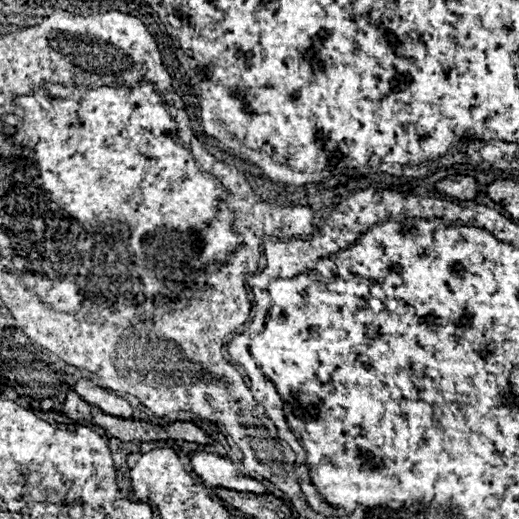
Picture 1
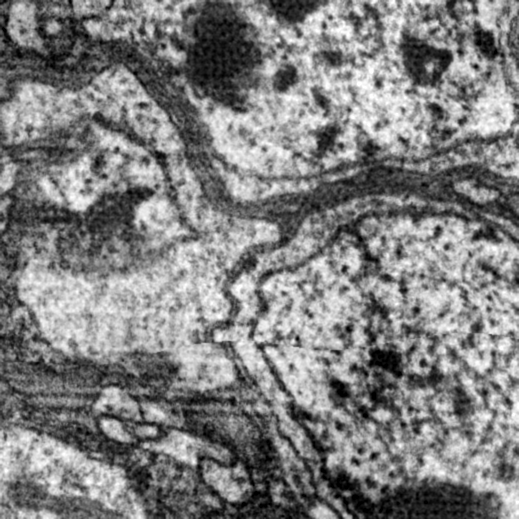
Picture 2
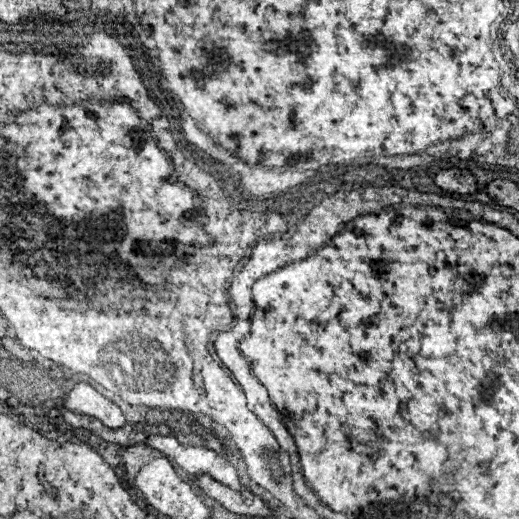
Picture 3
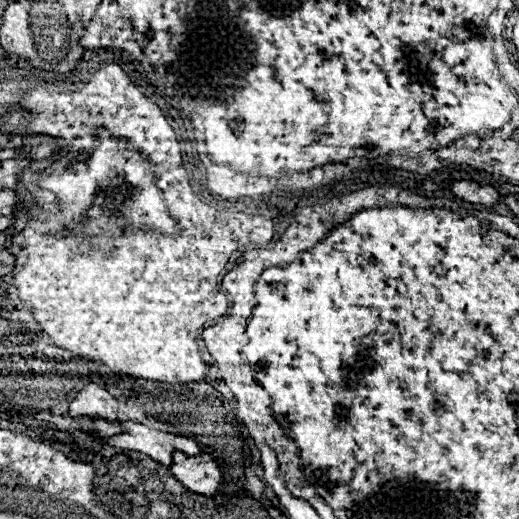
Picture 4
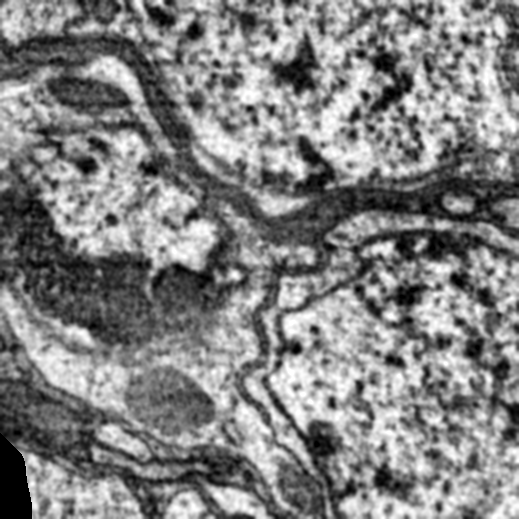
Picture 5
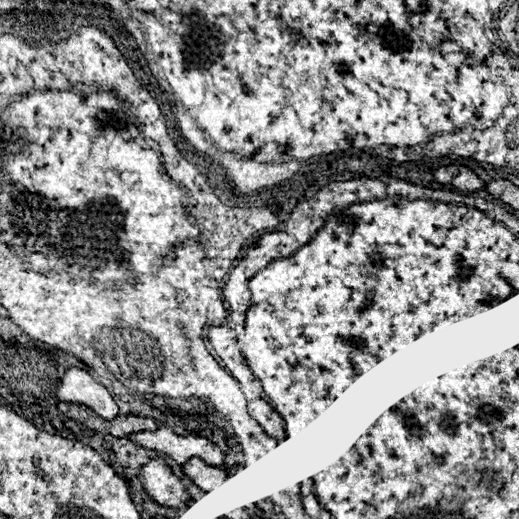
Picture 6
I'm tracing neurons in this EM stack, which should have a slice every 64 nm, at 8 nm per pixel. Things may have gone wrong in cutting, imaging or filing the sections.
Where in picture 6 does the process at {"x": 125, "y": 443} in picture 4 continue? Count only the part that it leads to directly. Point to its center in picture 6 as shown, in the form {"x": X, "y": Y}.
{"x": 182, "y": 448}

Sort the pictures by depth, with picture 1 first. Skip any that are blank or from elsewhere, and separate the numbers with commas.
1, 5, 3, 6, 2, 4

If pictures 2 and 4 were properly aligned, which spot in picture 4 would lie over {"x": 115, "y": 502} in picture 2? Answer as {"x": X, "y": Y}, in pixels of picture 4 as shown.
{"x": 93, "y": 501}

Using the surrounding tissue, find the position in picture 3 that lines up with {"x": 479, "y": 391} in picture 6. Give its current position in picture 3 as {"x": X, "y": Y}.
{"x": 467, "y": 373}

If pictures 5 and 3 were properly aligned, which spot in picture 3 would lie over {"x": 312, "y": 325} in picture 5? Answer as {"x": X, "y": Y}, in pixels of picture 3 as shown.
{"x": 286, "y": 292}

